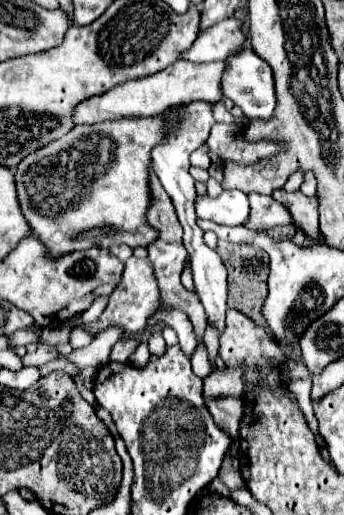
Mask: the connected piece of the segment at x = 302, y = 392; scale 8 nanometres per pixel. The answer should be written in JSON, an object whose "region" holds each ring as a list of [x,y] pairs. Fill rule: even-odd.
{"region":[[[302,379],[302,381],[292,381],[288,385],[288,393],[298,401],[300,405],[300,411],[304,411],[304,419],[308,419],[308,427],[314,431],[314,435],[318,435],[318,423],[316,423],[316,417],[312,413],[312,403],[310,403],[310,379]]]}

